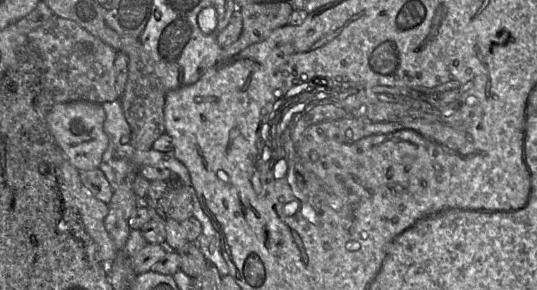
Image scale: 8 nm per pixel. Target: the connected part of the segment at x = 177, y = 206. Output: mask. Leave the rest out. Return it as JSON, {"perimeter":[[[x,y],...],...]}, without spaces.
{"perimeter":[[[178,177],[167,181],[166,190],[158,200],[166,215],[182,222],[193,216],[193,201],[188,187]]]}

